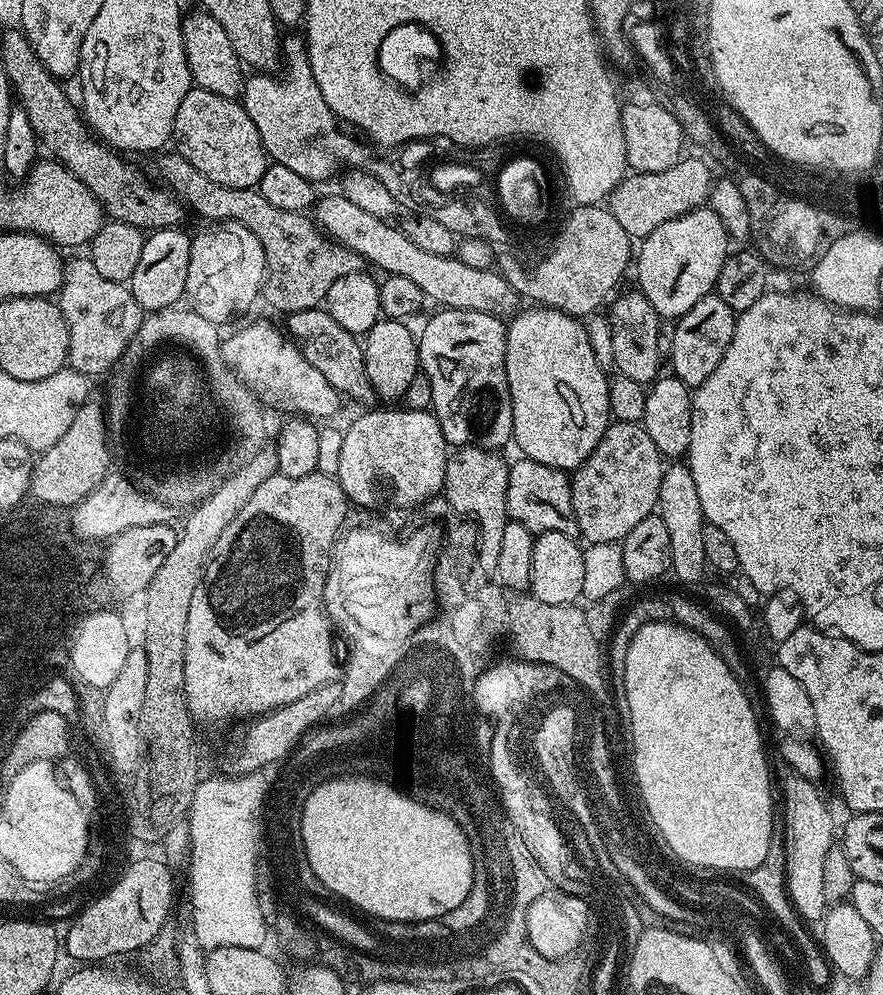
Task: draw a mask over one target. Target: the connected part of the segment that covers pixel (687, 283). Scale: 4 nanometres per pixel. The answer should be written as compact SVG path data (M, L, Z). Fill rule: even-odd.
M710 207L695 208L692 212L682 214L670 222L662 222L658 230L643 237L639 241L638 251L634 256L634 272L636 268L636 280L638 290L654 306L654 310L660 317L679 318L698 302L698 298L709 295L715 289L719 278L719 271L722 270L730 253L730 237L723 228L722 220Z

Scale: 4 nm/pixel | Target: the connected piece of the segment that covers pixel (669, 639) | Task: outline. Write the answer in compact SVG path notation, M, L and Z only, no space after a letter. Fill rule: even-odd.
M671 620L650 622L646 626L642 626L642 630L638 630L638 634L634 634L634 638L630 638L630 646L626 650L626 666L624 667L622 687L624 687L624 700L628 703L628 712L632 715L630 736L632 732L632 768L636 771L634 783L637 788L639 788L639 799L646 809L646 815L652 819L653 824L660 824L662 838L668 839L671 848L676 848L678 858L681 862L687 862L687 860L689 860L689 862L693 864L691 867L696 870L715 870L723 874L733 874L742 870L750 870L754 866L758 866L762 862L762 858L766 858L766 850L770 850L770 834L772 833L772 826L774 823L774 817L772 817L772 780L768 777L768 760L764 757L764 744L760 741L760 724L756 721L756 712L752 709L752 704L748 701L748 696L744 693L744 688L740 684L743 684L741 677L735 676L735 674L728 669L726 662L716 653L715 648L713 648L703 636L696 635L691 628L685 628L683 624L678 624Z

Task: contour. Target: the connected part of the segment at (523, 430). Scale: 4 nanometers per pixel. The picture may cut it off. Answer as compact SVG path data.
M528 306L528 309L526 308L517 311L511 317L506 328L508 333L508 341L506 342L506 378L508 379L510 398L512 399L512 440L514 444L520 447L519 455L525 460L542 462L542 466L550 466L551 468L575 470L579 468L582 462L586 462L586 458L590 458L594 446L598 446L598 442L602 442L602 434L608 429L608 425L612 420L610 390L608 389L610 376L609 373L602 370L602 366L598 366L598 358L594 358L594 350L590 350L587 327L577 317L570 316L567 312L559 312L557 308L545 308L543 306Z

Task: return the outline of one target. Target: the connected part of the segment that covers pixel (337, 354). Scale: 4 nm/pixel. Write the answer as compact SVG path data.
M317 306L298 310L287 317L286 331L292 341L300 347L300 352L326 377L326 382L334 386L341 397L357 400L360 406L372 406L377 403L376 391L372 389L370 378L364 365L364 349L361 341L348 332L323 307Z

